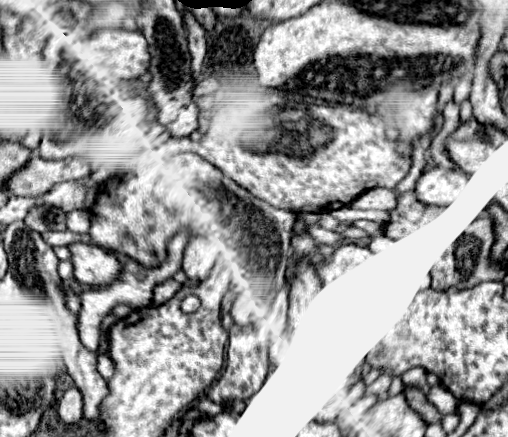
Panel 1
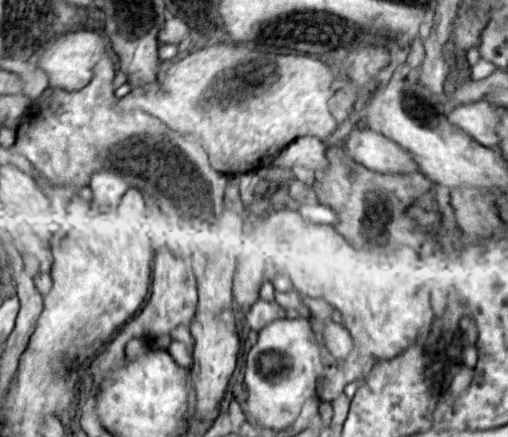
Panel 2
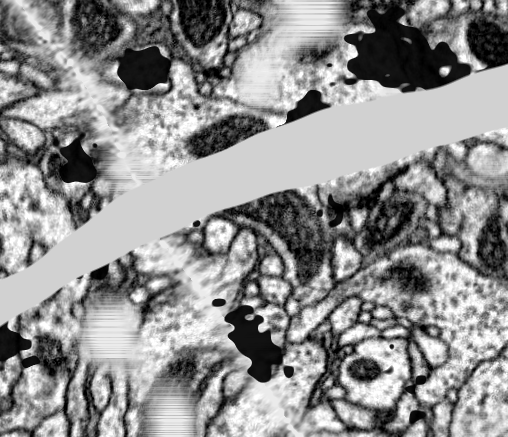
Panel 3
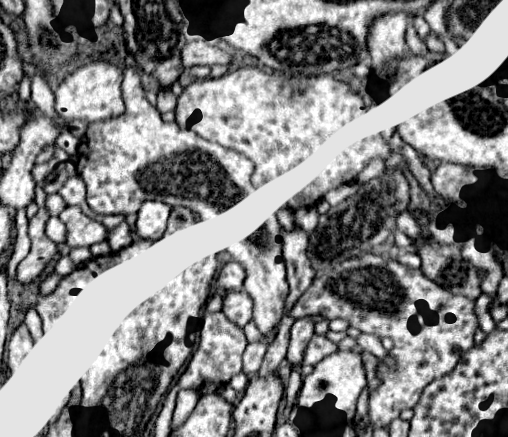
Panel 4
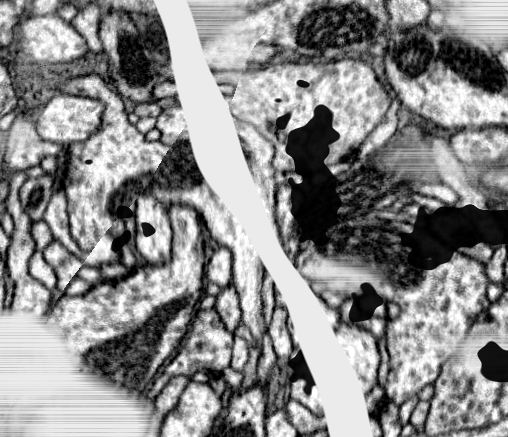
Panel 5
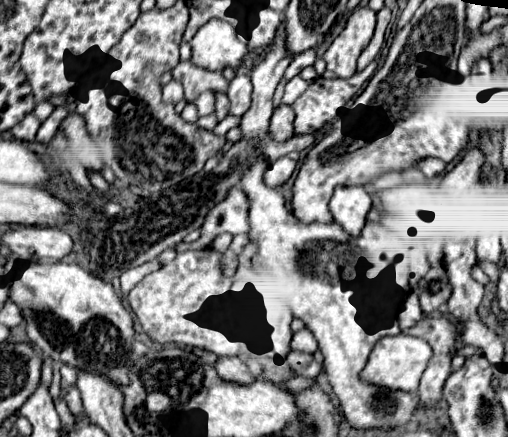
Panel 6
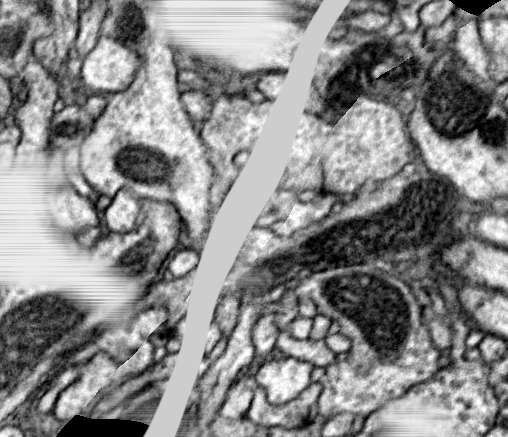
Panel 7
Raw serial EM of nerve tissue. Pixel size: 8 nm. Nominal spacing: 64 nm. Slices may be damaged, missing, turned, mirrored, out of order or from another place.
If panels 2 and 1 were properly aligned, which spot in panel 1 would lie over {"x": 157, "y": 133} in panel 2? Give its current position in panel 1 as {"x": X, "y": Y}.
{"x": 208, "y": 168}

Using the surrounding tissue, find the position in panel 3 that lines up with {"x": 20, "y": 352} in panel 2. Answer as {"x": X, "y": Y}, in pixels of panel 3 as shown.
{"x": 123, "y": 413}

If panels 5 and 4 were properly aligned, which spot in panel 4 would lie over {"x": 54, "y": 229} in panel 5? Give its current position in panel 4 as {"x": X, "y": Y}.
{"x": 72, "y": 200}

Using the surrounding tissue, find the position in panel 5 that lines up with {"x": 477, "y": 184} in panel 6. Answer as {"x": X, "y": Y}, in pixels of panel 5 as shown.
{"x": 23, "y": 306}

